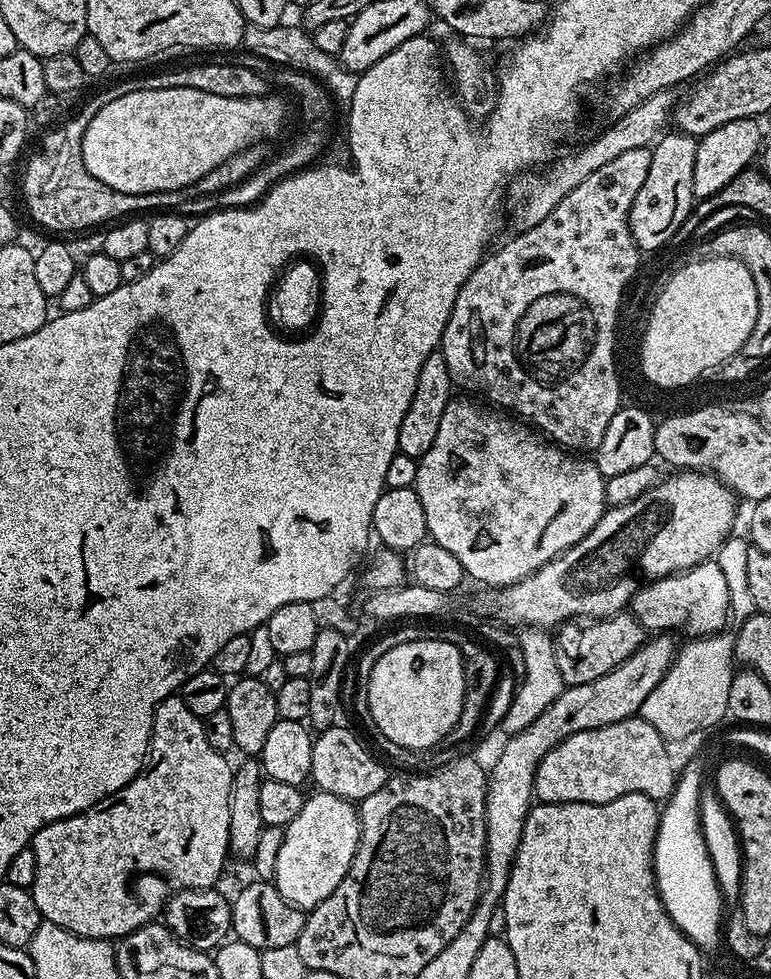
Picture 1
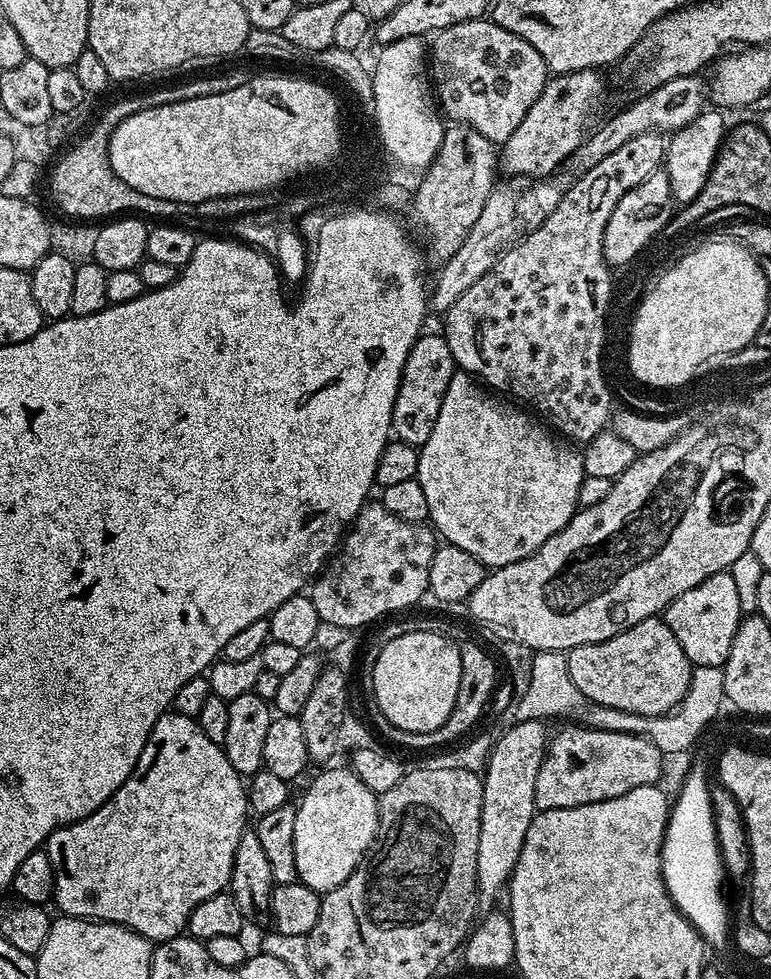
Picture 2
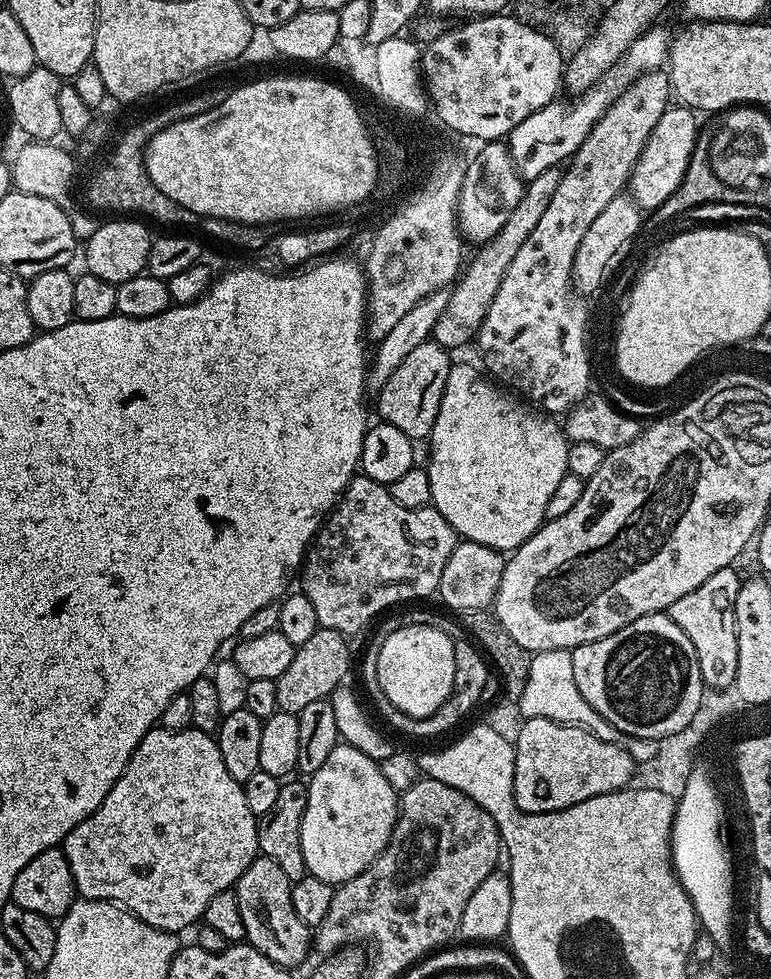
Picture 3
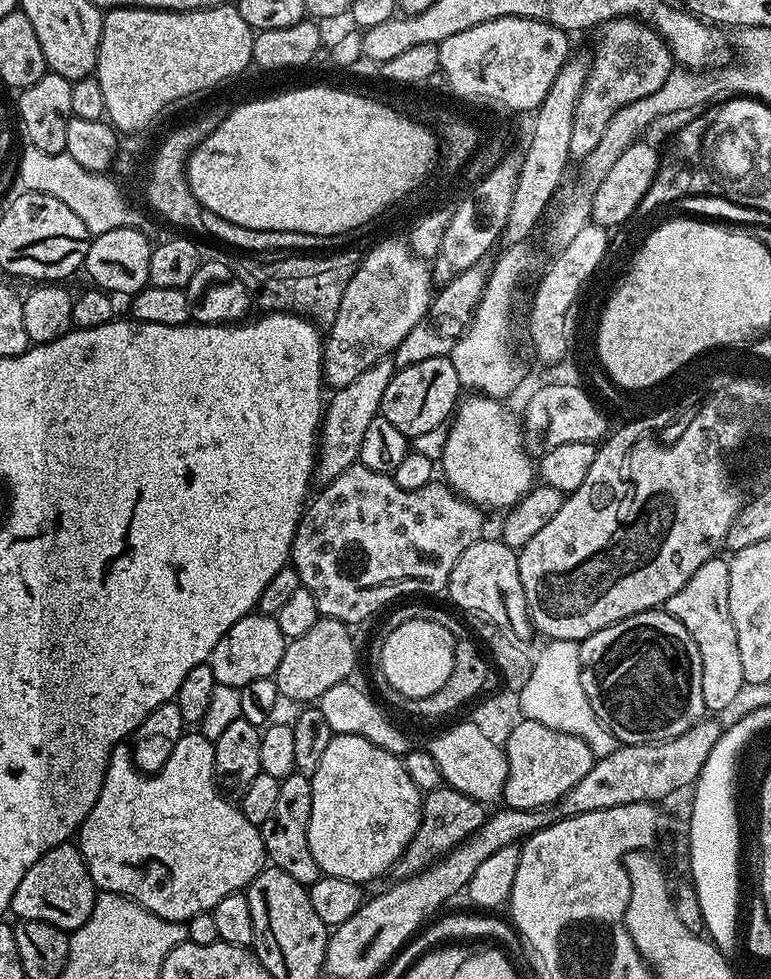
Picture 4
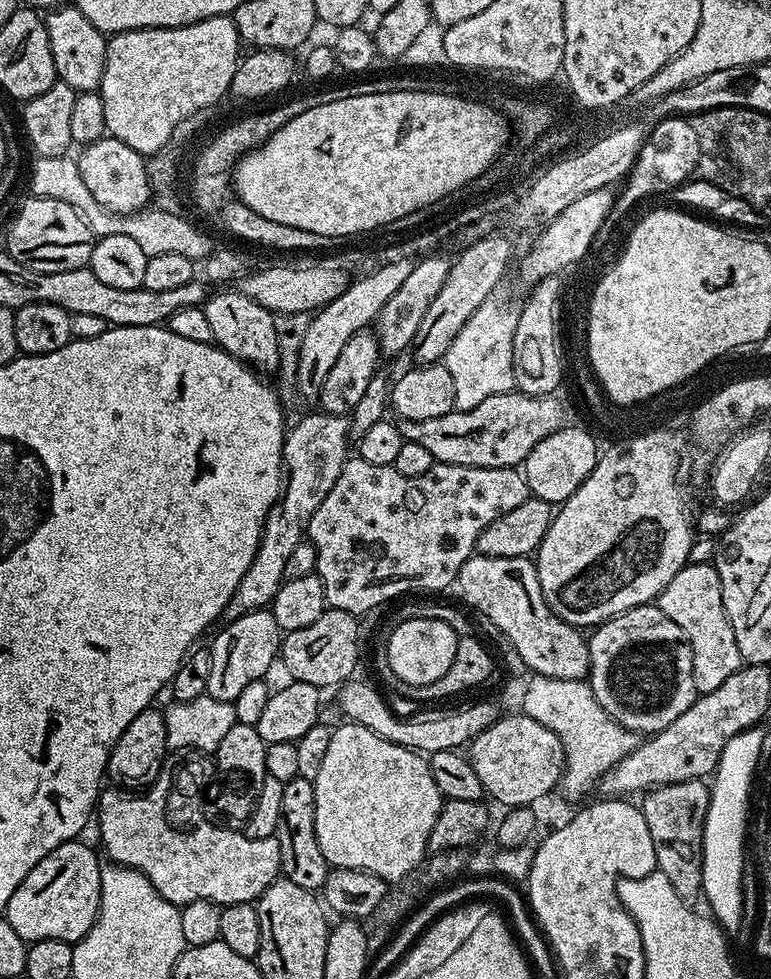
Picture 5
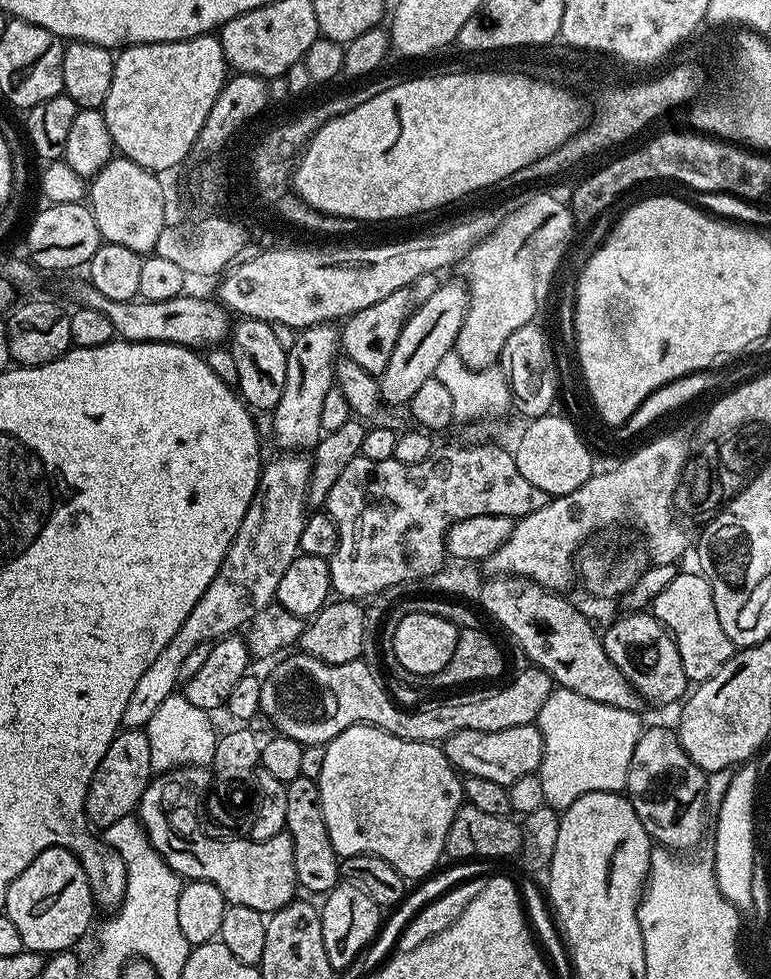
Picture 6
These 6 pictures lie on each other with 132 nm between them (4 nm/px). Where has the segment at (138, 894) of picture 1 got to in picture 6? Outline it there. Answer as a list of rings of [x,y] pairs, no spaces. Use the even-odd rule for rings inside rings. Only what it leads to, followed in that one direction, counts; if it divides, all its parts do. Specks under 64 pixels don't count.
[[[189,766],[161,772],[142,794],[138,819],[150,838],[154,850],[185,881],[210,882],[222,890],[228,904],[250,906],[265,914],[276,912],[298,896],[294,870],[294,846],[287,831],[269,840],[223,840],[211,836],[200,821],[200,804],[196,792],[213,787],[214,777],[207,767]]]

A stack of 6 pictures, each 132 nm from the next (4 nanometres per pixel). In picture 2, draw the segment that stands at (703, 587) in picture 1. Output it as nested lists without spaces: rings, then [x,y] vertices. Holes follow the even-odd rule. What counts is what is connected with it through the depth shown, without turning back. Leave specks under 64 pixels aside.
[[[731,571],[714,574],[706,578],[706,582],[698,582],[694,590],[678,594],[678,598],[663,609],[662,618],[666,626],[674,630],[674,638],[678,638],[678,646],[682,646],[691,664],[698,668],[723,668],[726,658],[730,658],[730,646],[734,646],[734,634],[742,619],[742,605]]]

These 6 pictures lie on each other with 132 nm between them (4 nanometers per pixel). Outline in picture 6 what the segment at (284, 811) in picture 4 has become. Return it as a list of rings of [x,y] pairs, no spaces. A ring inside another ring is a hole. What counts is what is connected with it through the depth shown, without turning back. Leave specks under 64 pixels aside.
[[[299,776],[287,785],[286,790],[286,822],[284,827],[294,846],[294,870],[296,883],[308,892],[327,894],[341,883],[340,861],[334,846],[330,842],[330,834],[326,830],[326,822],[322,814],[322,798],[320,785],[315,780]]]

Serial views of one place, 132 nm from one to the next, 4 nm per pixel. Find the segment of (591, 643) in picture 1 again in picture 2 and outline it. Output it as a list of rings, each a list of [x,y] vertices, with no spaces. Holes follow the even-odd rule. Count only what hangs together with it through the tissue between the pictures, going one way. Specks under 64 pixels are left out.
[[[656,616],[630,626],[630,630],[606,642],[578,646],[567,653],[567,657],[570,678],[574,678],[574,686],[578,686],[578,690],[582,690],[582,694],[593,704],[601,704],[607,708],[643,716],[664,716],[673,708],[678,707],[690,686],[694,667],[686,658],[682,646],[678,646],[678,638],[674,638],[674,630],[666,626],[663,618]]]

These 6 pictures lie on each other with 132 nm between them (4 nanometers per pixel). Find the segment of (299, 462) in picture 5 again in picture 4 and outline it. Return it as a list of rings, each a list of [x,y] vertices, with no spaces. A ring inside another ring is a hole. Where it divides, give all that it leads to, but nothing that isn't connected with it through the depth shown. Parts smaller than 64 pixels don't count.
[[[385,358],[366,370],[350,382],[350,386],[335,389],[327,397],[326,407],[320,421],[320,435],[318,437],[318,455],[316,457],[315,479],[321,485],[329,484],[342,470],[357,463],[362,450],[362,438],[366,434],[366,426],[374,422],[380,411],[382,394],[386,394],[386,386],[392,381],[394,364]]]

